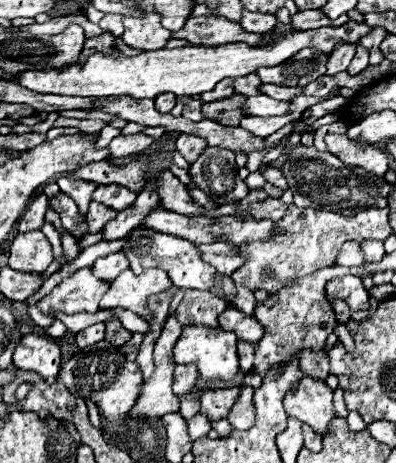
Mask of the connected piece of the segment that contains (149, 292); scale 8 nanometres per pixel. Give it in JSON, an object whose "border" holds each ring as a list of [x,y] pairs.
{"border":[[[131,269],[123,271],[115,281],[111,281],[109,291],[103,297],[103,303],[99,303],[101,309],[121,307],[137,313],[141,319],[153,319],[151,309],[147,307],[149,297],[157,293],[165,293],[173,289],[171,279],[161,269],[147,269],[141,275],[135,275]]]}

